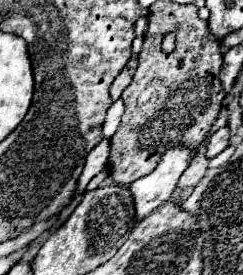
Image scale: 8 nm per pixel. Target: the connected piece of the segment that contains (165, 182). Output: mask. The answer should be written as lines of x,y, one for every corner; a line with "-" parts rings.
170,147
150,175
130,183
130,193
134,197
136,207
136,221
142,221
152,211
156,211
156,207
160,207
170,199
188,163
190,163
190,149

